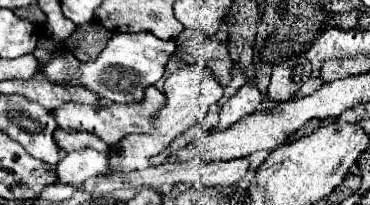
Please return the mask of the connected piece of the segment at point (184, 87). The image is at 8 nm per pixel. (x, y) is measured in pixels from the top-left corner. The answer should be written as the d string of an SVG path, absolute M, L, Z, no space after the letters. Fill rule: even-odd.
M203 63L195 65L183 65L179 71L171 73L163 85L167 105L159 111L159 117L155 121L155 127L151 127L145 135L127 135L117 149L113 149L113 171L135 171L141 169L145 159L151 159L153 155L161 153L177 135L185 133L191 125L201 121L213 105L217 105L223 99L223 87L213 77L211 69Z

